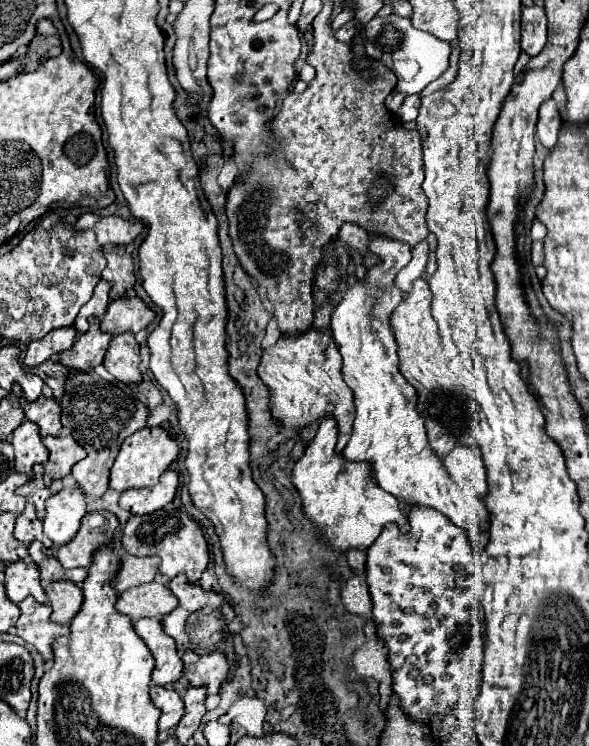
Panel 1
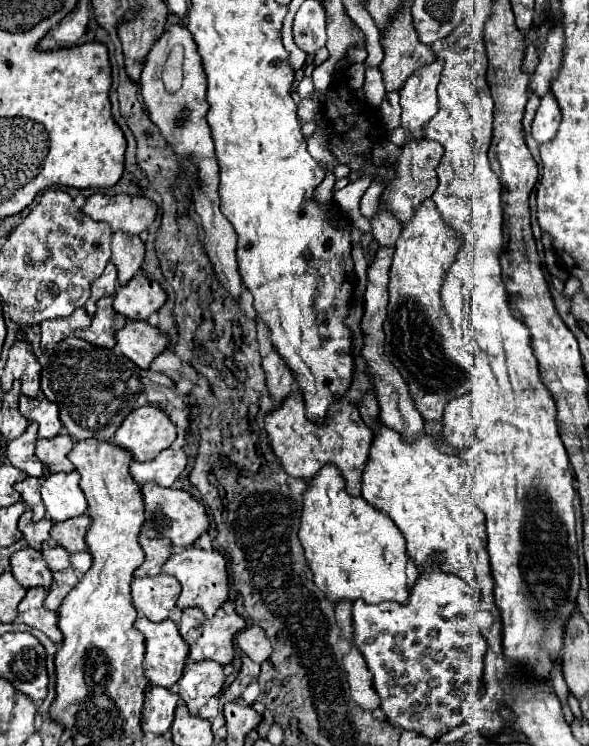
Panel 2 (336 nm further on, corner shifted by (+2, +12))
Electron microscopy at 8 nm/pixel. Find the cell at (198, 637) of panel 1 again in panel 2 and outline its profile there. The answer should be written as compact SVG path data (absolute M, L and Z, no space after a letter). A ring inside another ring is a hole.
M189 546L189 548L183 548L181 552L171 554L169 560L163 564L163 572L175 576L183 586L183 592L177 600L177 606L179 608L199 606L199 608L203 608L203 612L207 616L213 616L215 610L221 608L221 604L227 600L227 592L229 592L225 564L227 562L219 550L203 550L197 546Z

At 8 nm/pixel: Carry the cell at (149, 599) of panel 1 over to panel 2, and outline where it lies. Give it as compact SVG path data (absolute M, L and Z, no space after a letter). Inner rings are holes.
M159 574L153 578L135 578L131 582L133 606L151 622L163 622L165 618L169 618L179 594L179 580L167 574Z

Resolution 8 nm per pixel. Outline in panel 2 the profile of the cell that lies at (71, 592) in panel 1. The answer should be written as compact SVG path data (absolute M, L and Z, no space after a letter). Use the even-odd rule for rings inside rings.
M65 568L61 572L53 574L53 584L49 588L49 596L45 598L45 608L51 612L57 612L63 598L71 592L71 588L79 582L79 576L73 568Z

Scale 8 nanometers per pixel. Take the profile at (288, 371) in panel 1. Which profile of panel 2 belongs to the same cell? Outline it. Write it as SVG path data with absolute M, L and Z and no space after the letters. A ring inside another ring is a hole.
M291 394L277 410L267 414L265 430L269 434L269 444L275 456L289 476L313 480L325 464L333 464L345 478L349 496L361 496L361 476L369 458L373 432L361 420L357 406L343 398L339 404L331 406L325 424L313 424L305 418L305 402L301 394Z

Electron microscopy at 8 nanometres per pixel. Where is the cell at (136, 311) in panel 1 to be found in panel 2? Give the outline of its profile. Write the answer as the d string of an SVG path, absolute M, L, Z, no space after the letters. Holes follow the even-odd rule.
M135 274L127 286L115 292L115 310L129 320L147 320L167 300L165 290L143 274Z

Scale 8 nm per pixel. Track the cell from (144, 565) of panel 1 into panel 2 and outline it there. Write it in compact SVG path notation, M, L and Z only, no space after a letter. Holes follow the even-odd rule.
M141 536L139 544L145 552L145 562L135 570L135 578L141 576L157 576L161 572L161 566L171 556L171 542L167 538L147 538Z

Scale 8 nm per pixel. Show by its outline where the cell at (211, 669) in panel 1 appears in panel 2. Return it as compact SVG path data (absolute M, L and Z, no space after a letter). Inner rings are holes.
M185 608L179 620L179 634L183 636L183 640L189 644L191 652L189 656L197 662L201 660L215 660L219 664L229 664L233 660L233 636L237 632L241 632L247 626L245 618L239 614L225 614L223 608L219 608L215 612L213 618L203 618L201 608Z

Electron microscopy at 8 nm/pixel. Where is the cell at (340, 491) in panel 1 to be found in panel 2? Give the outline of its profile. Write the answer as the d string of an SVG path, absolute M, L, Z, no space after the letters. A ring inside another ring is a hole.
M331 464L321 468L315 482L309 482L309 490L303 498L299 540L313 572L313 582L325 598L333 604L343 600L355 602L359 598L367 604L385 600L407 604L405 568L409 558L399 528L381 512L375 512L363 498L351 498L345 492L343 476L339 476L339 470Z

